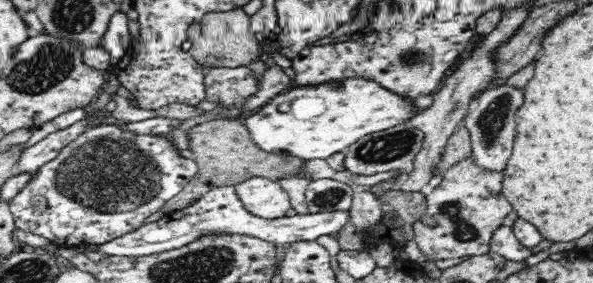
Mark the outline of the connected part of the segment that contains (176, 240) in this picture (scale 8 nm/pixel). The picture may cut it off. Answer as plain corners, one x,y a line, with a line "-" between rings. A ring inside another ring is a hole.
219,186
201,196
192,206
165,213
157,222
146,223
124,236
96,246
93,251
99,252
103,257
150,256
182,248
206,235
221,235
222,233
252,236
275,245
283,245
288,242
292,244
315,241
318,236
324,236
324,234
334,235
348,222
348,218
348,211
335,210
334,212
314,212
314,214
292,215
292,217
268,220
248,212
239,199
235,187

